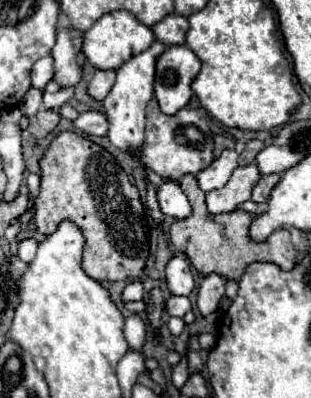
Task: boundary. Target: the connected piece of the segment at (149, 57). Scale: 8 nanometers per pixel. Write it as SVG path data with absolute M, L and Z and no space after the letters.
M155 40L145 52L129 58L119 70L117 70L117 80L111 88L111 92L105 96L103 106L109 118L109 140L113 146L121 148L121 150L139 150L139 146L143 144L143 132L145 132L145 106L147 102L153 98L153 80L155 80L155 64L157 64L157 56L161 56L161 52L165 52L165 44L161 44L159 40Z

